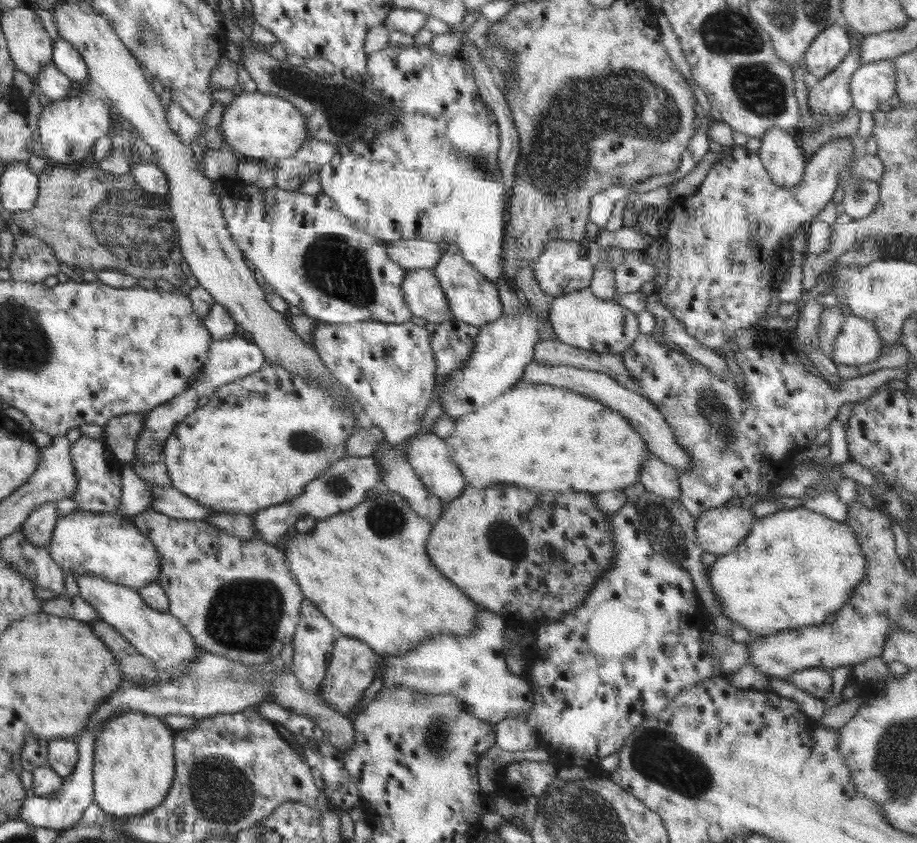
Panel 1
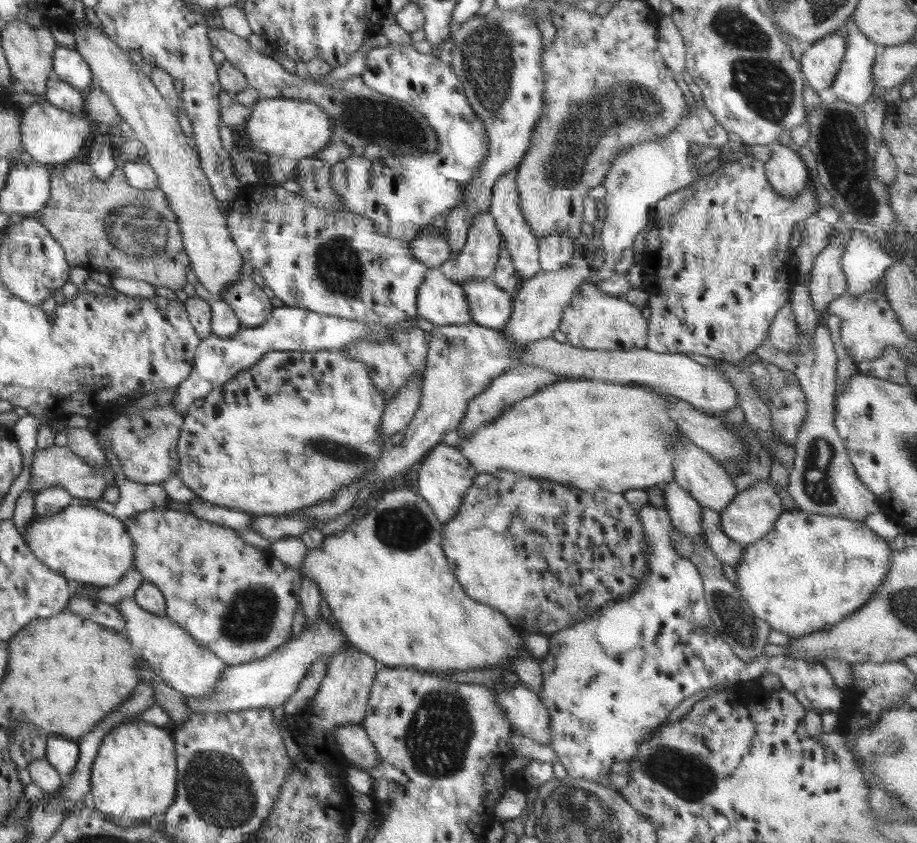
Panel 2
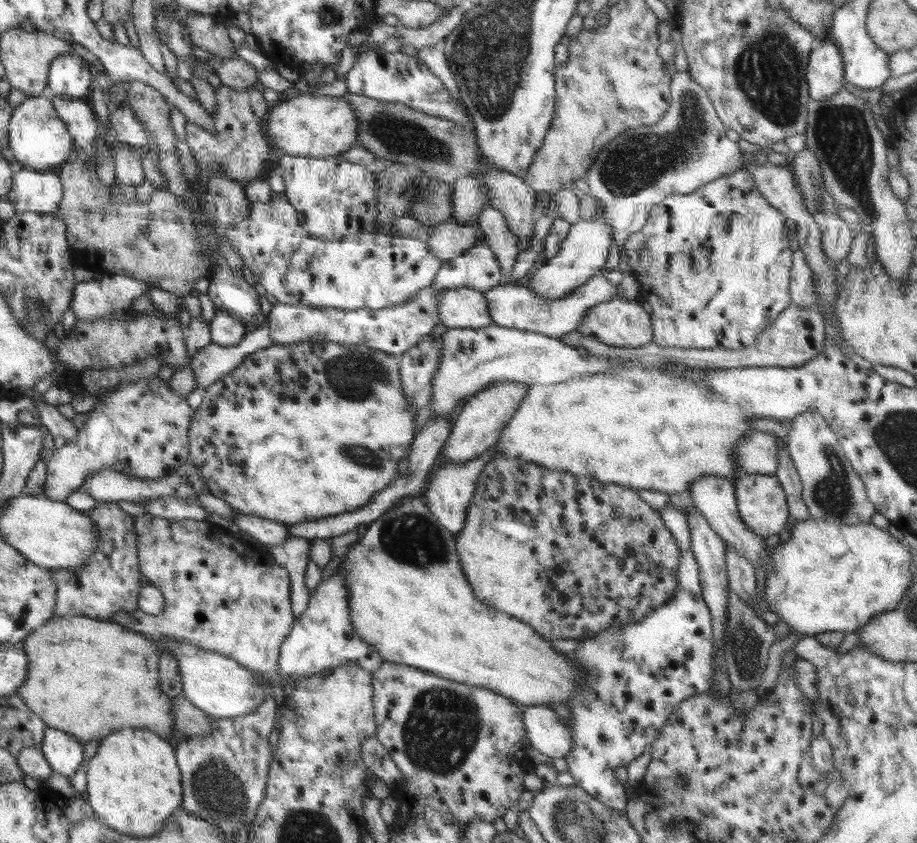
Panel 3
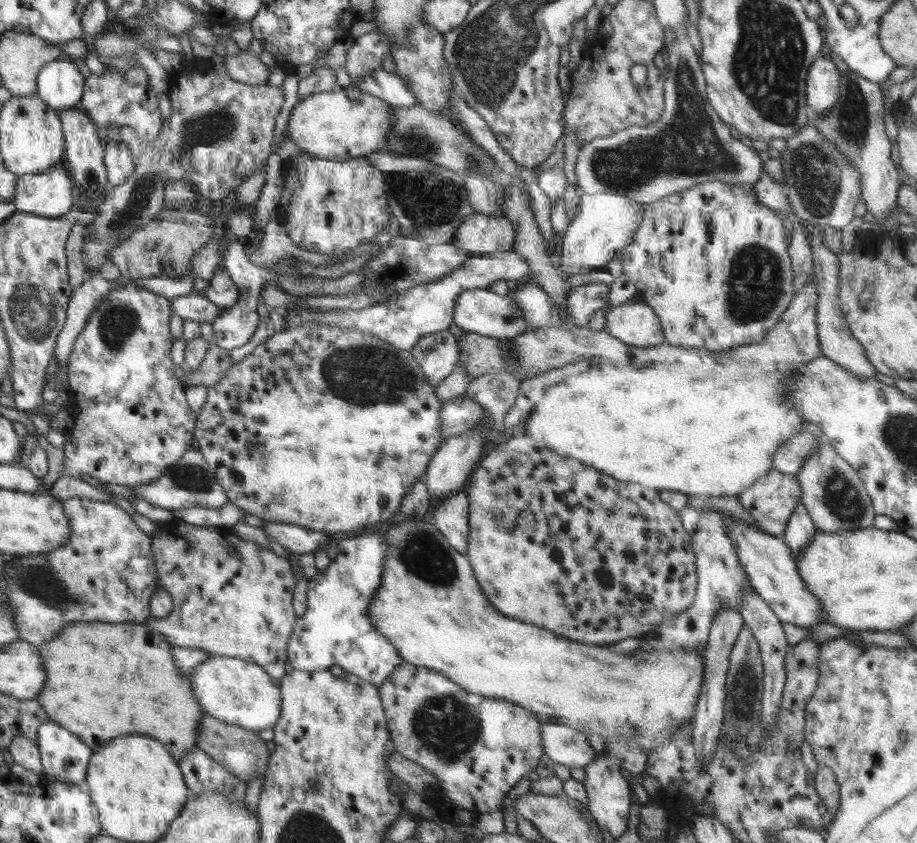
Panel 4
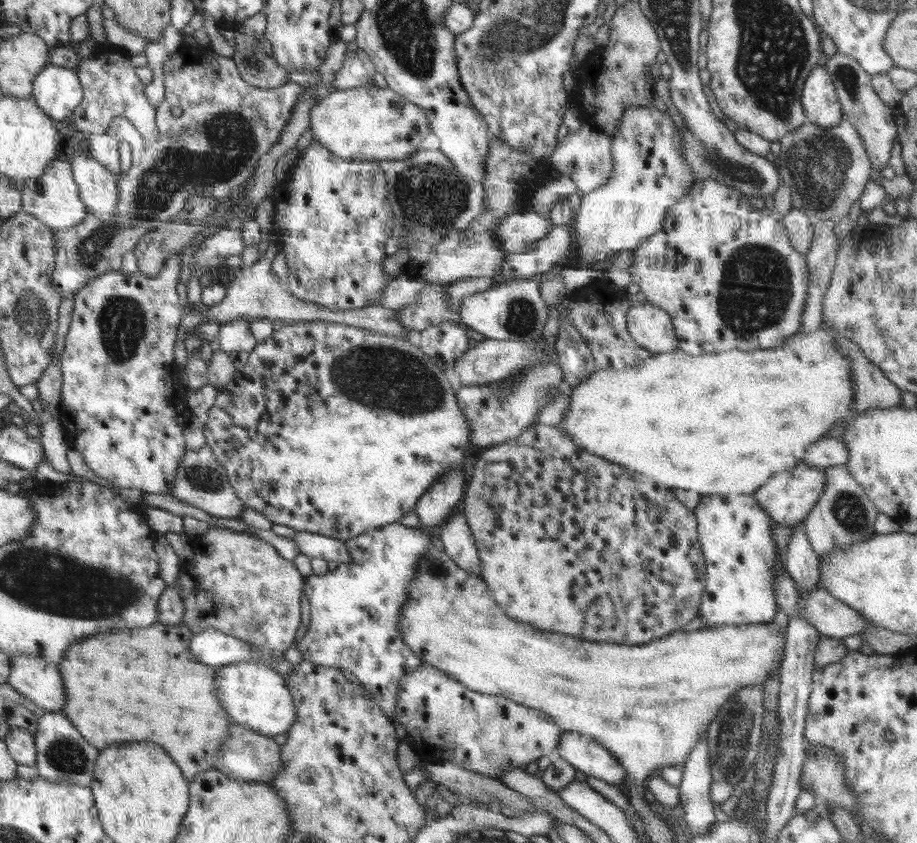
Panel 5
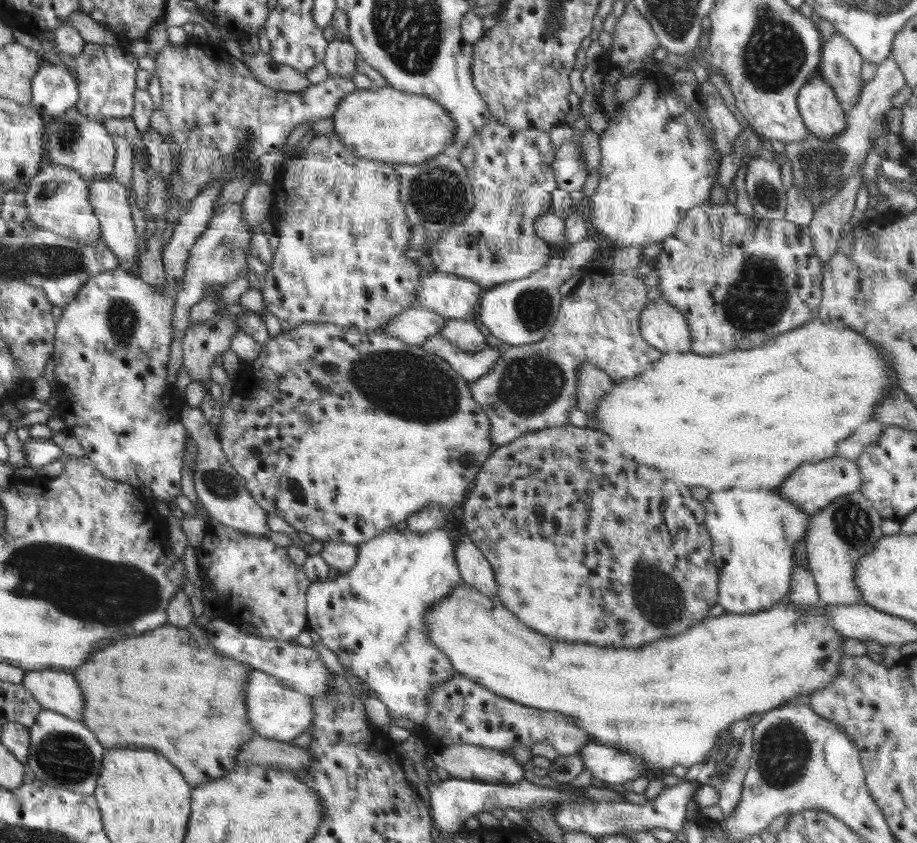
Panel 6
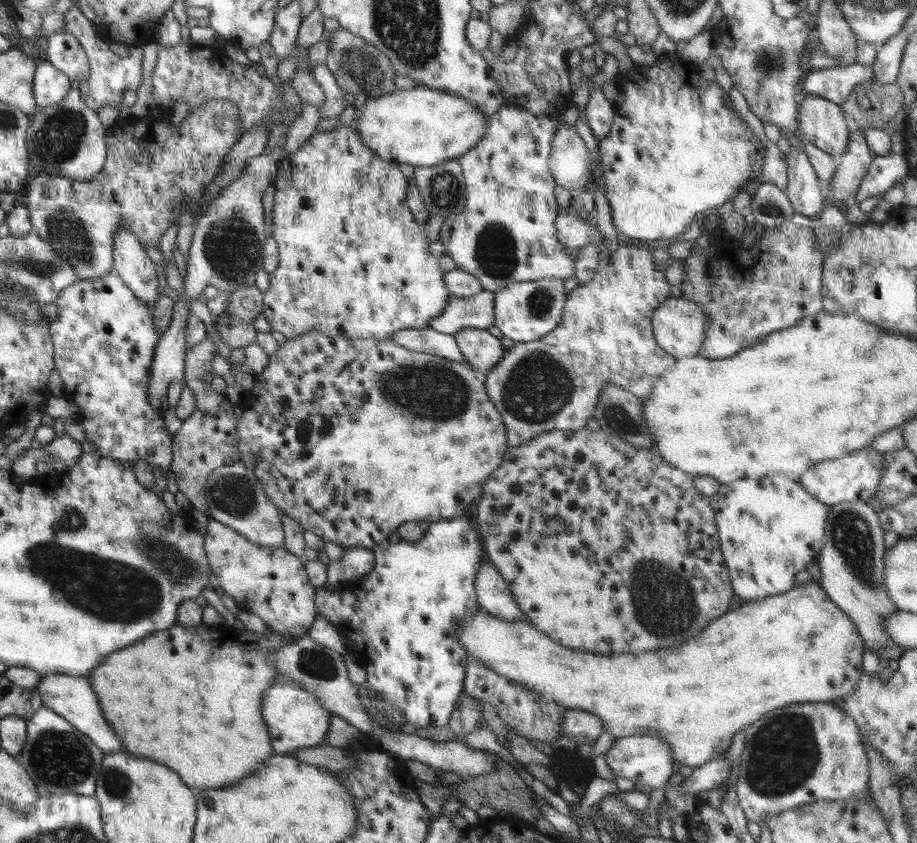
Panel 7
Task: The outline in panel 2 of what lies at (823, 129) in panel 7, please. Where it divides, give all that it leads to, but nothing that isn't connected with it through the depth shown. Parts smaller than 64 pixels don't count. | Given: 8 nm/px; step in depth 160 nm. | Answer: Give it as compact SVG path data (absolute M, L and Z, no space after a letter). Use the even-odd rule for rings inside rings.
M835 33L812 43L801 58L801 72L806 85L817 93L830 88L842 64L846 47L844 38Z

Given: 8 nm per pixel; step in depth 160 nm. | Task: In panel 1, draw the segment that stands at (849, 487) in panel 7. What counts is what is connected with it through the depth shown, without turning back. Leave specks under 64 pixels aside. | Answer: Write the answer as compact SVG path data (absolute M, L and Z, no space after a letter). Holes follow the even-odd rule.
M738 502L729 503L697 516L694 534L705 552L725 555L742 542L756 520L750 508L744 509Z

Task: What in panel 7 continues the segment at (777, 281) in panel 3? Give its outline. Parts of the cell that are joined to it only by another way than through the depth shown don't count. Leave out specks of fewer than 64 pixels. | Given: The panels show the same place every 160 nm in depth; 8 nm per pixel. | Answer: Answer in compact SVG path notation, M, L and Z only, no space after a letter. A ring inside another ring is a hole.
M791 221L772 230L765 229L762 238L746 250L741 244L720 239L704 252L700 247L692 249L686 260L684 282L680 284L682 299L701 304L709 319L697 356L708 360L724 360L744 348L754 346L764 336L798 324L803 318L823 311L822 273L823 260L818 248L814 248L814 232Z

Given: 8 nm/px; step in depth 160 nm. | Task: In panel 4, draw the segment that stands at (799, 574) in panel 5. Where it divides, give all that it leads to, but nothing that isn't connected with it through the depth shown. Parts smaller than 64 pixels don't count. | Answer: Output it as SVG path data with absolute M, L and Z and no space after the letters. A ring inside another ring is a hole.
M800 501L796 503L780 538L791 548L795 558L801 550L804 550L805 546L808 546L816 531L816 525L811 521L804 503Z

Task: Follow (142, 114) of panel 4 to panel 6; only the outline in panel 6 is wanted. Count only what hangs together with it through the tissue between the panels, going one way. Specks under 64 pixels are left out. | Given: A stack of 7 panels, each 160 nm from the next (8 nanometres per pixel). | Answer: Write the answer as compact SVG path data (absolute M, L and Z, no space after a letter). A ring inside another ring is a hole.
M86 42L83 50L74 56L56 51L56 62L75 70L81 89L81 100L75 106L88 118L96 122L106 119L132 117L134 93L136 88L136 70L140 69L138 57L128 51L120 52L116 44L101 45ZM150 126L142 134L141 139L145 145L145 152L149 155L148 164L161 174L165 182L165 189L169 191L171 187L169 186L169 178L173 170L170 150L168 149L169 143Z

